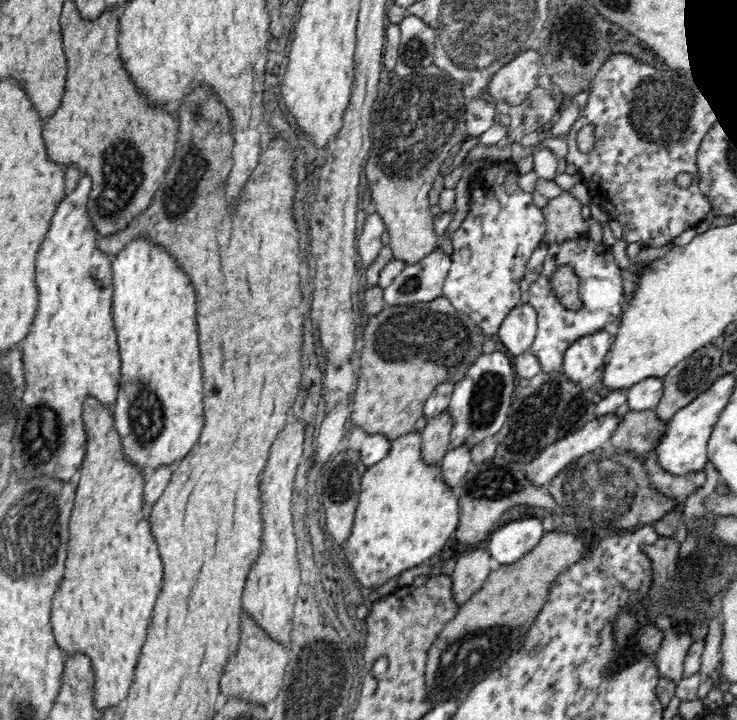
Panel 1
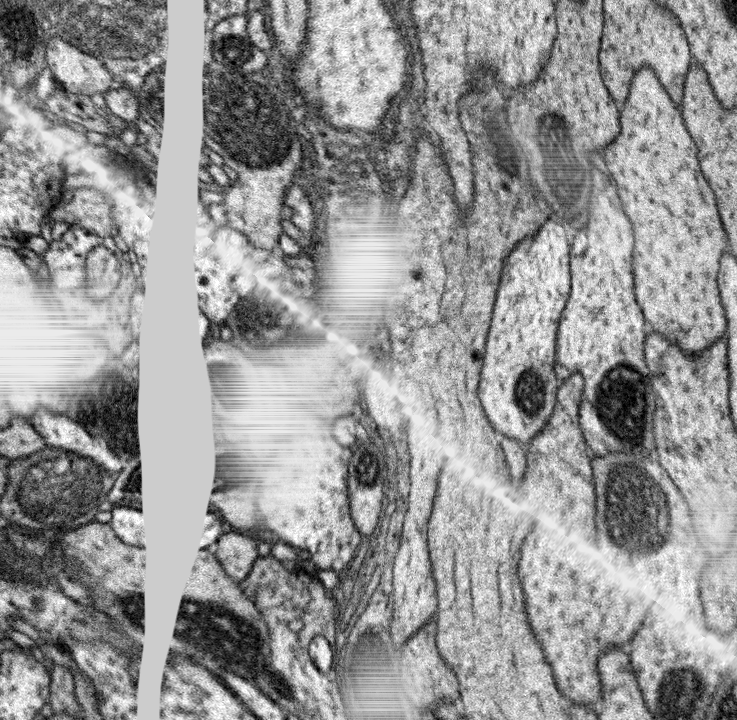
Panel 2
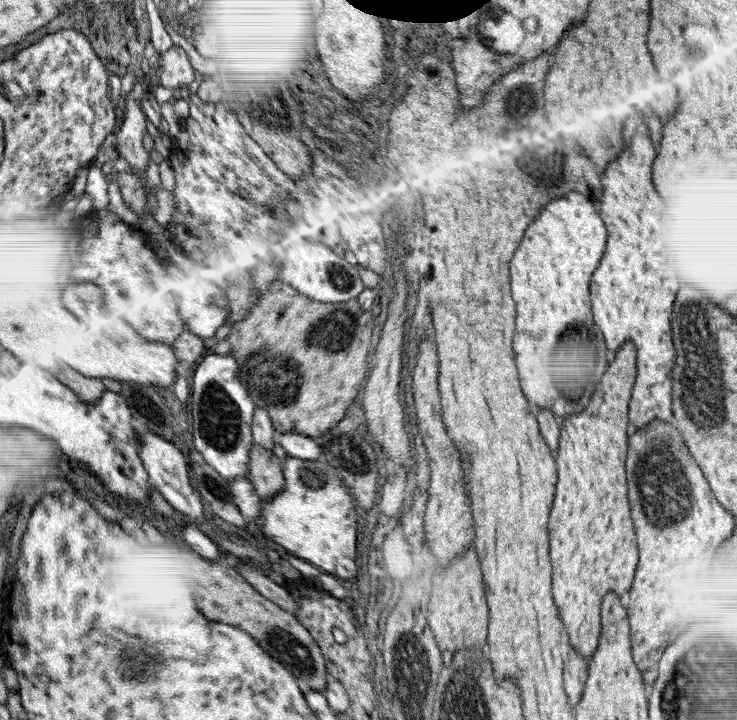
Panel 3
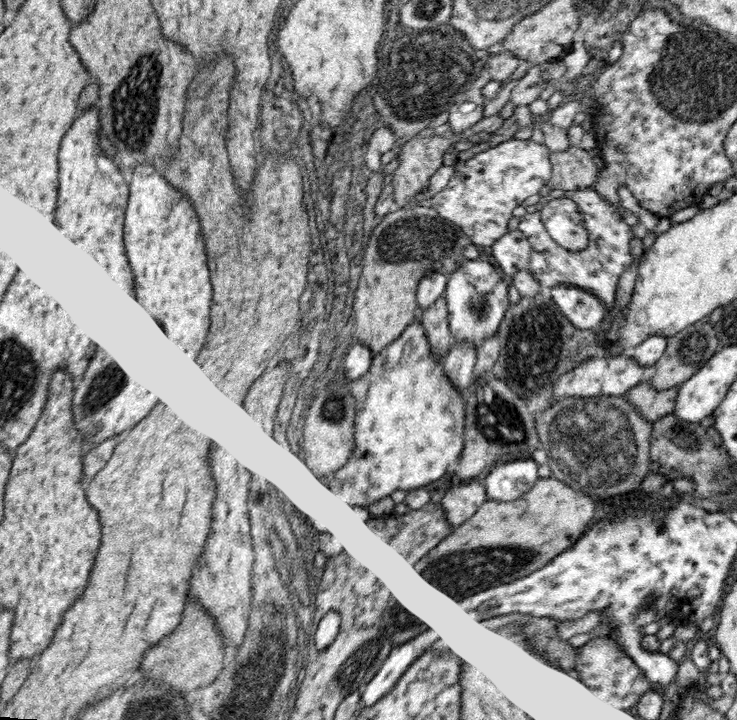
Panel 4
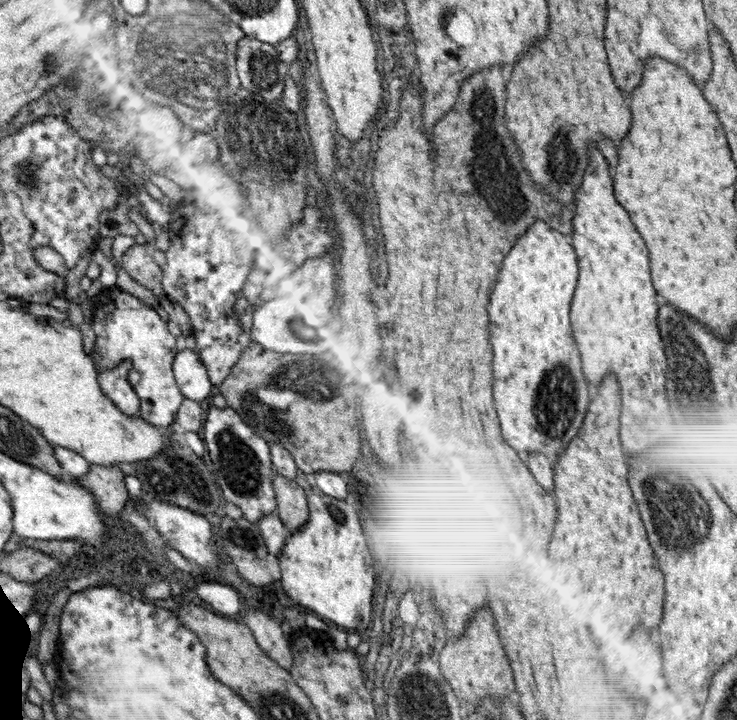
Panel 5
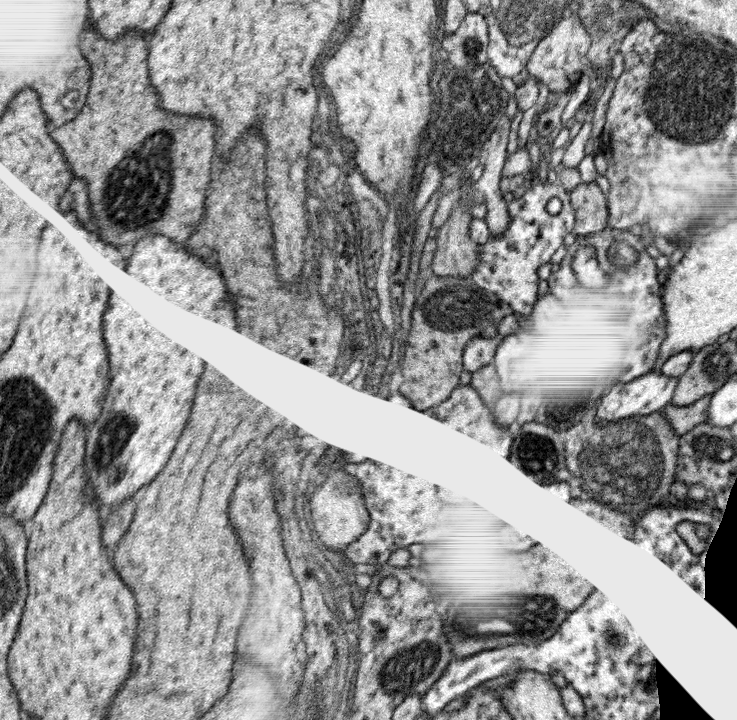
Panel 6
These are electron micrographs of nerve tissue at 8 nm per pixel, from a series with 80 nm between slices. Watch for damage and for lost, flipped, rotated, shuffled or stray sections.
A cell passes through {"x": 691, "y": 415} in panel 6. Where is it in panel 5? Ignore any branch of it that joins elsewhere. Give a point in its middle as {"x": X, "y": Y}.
{"x": 108, "y": 487}

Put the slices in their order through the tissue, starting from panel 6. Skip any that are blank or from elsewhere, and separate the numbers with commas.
6, 4, 2, 1, 5, 3

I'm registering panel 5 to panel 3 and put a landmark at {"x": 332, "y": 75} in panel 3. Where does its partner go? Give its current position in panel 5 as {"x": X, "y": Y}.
{"x": 338, "y": 102}

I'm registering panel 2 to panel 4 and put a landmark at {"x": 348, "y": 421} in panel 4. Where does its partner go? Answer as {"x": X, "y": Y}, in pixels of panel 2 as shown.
{"x": 353, "y": 485}

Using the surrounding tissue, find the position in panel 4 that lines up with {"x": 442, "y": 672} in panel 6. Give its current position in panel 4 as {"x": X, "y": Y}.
{"x": 386, "y": 663}

